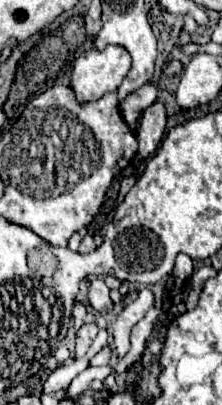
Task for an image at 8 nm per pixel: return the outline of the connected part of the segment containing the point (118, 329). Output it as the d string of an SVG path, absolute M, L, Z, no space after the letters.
M147 288L139 290L139 296L117 316L113 326L113 340L117 348L117 356L123 358L129 350L129 332L131 328L145 316L145 312L153 306L153 292Z

